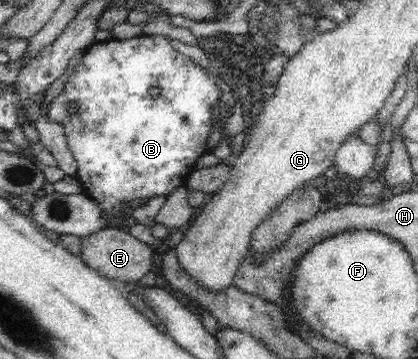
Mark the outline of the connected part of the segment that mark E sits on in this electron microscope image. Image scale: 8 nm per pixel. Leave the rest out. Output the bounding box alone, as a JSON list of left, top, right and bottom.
[81,227,157,284]

